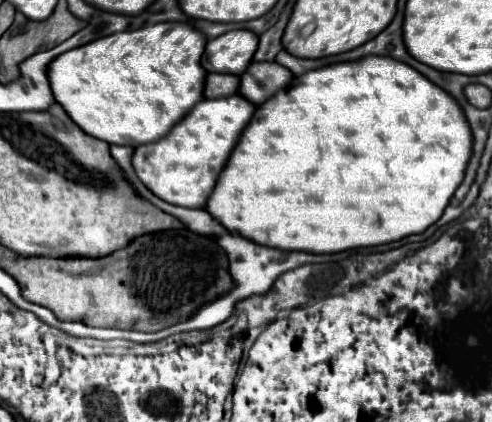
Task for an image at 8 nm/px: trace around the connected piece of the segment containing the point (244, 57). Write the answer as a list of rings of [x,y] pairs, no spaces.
[[[229,31],[207,43],[201,65],[213,73],[241,75],[251,63],[259,47],[259,37],[253,31]]]

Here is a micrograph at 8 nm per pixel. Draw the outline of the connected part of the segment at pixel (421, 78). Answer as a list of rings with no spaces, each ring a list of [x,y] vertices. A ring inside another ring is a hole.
[[[367,55],[357,61],[331,63],[307,71],[305,75],[295,77],[293,83],[285,87],[285,91],[279,91],[277,95],[273,95],[273,99],[261,103],[253,119],[241,133],[241,139],[233,149],[233,155],[229,157],[229,163],[221,173],[221,179],[217,181],[217,191],[213,191],[213,199],[209,199],[205,209],[211,215],[217,215],[217,219],[221,219],[227,229],[241,231],[241,235],[249,235],[249,239],[257,239],[257,243],[269,243],[269,247],[281,247],[285,251],[337,253],[355,247],[383,245],[413,233],[423,233],[443,215],[445,207],[449,205],[449,199],[453,197],[453,193],[457,191],[457,187],[465,177],[465,169],[469,165],[471,155],[473,155],[473,135],[469,121],[465,119],[461,105],[449,93],[445,93],[439,85],[431,83],[425,75],[421,75],[407,63],[389,59],[387,55]]]

